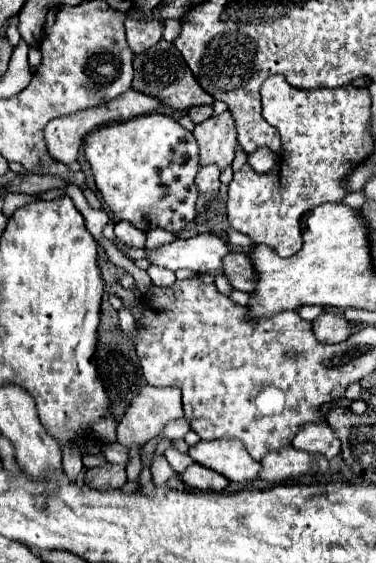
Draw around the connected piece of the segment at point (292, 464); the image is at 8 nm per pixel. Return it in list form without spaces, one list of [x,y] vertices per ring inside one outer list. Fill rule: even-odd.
[[[286,446],[282,450],[276,452],[268,452],[262,460],[262,472],[258,474],[260,480],[272,482],[272,484],[280,484],[286,478],[296,478],[300,474],[306,472],[326,472],[328,470],[328,462],[326,458],[318,456],[310,456],[306,452],[294,450],[292,446]]]

